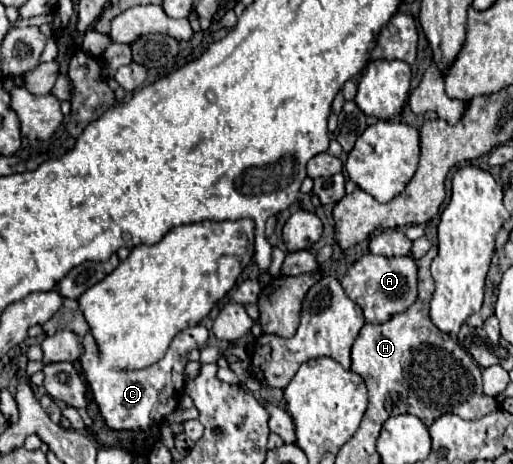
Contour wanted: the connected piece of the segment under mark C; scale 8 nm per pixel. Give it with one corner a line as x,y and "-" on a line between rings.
195,325
195,327
187,327
181,333
175,335
175,339
171,341
167,353
163,359
159,359
155,365
149,365
145,369
135,369
135,371
119,371
119,369
109,369
107,365
101,363
99,359
99,349
97,343
93,339
91,333
87,333
83,337
83,345
85,345
85,353
81,355
81,365
85,371
85,379
93,391
93,397
99,405
99,411
107,423
109,429
121,431
121,429
147,429
151,425
151,413
157,405
159,393
163,391
167,377
171,377
171,371
175,369
185,369
187,365
187,355
191,349
203,347
207,343
207,329
203,325

